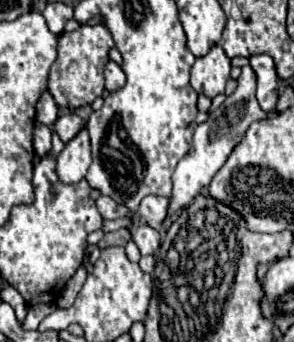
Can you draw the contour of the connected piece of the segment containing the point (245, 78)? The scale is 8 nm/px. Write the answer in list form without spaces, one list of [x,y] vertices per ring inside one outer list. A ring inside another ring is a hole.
[[[250,66],[242,68],[242,74],[238,78],[238,88],[232,96],[226,96],[224,104],[214,110],[208,120],[204,124],[200,124],[194,132],[194,142],[192,148],[188,152],[188,156],[184,156],[172,176],[174,182],[174,190],[172,190],[172,198],[170,198],[170,210],[168,216],[174,214],[180,208],[186,208],[200,192],[202,188],[206,188],[212,180],[212,176],[224,166],[224,162],[228,160],[230,152],[236,148],[236,144],[244,138],[248,126],[256,120],[266,118],[264,110],[260,110],[258,102],[256,102],[256,74],[252,74]]]

